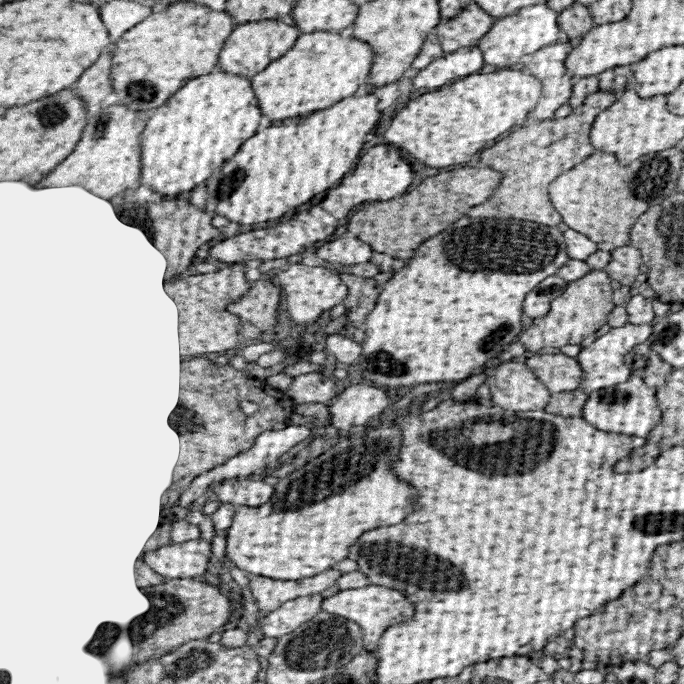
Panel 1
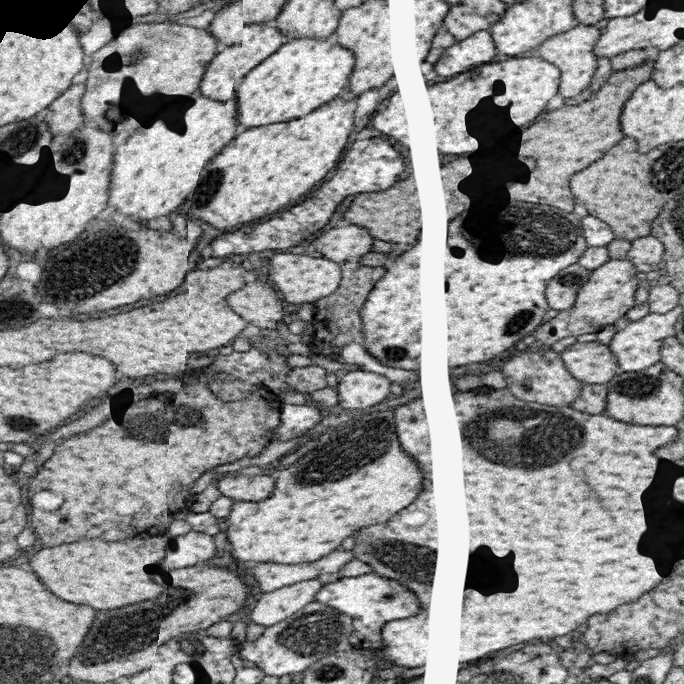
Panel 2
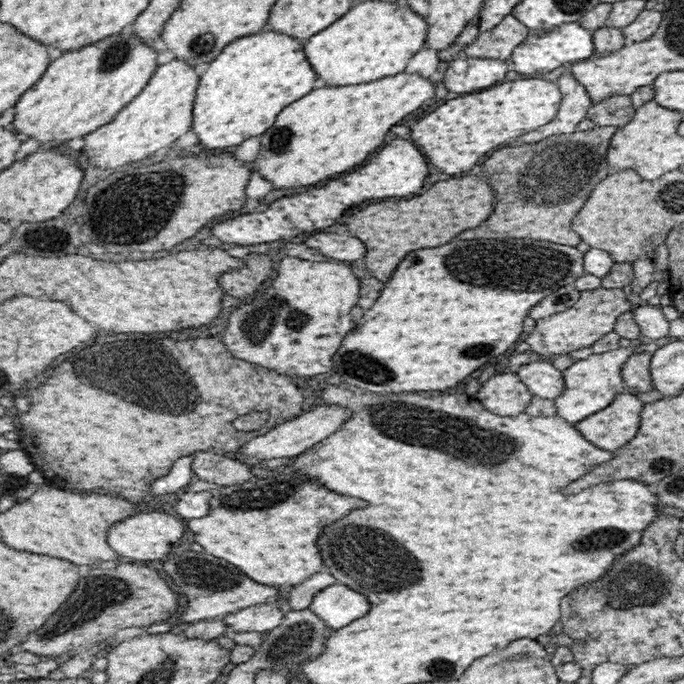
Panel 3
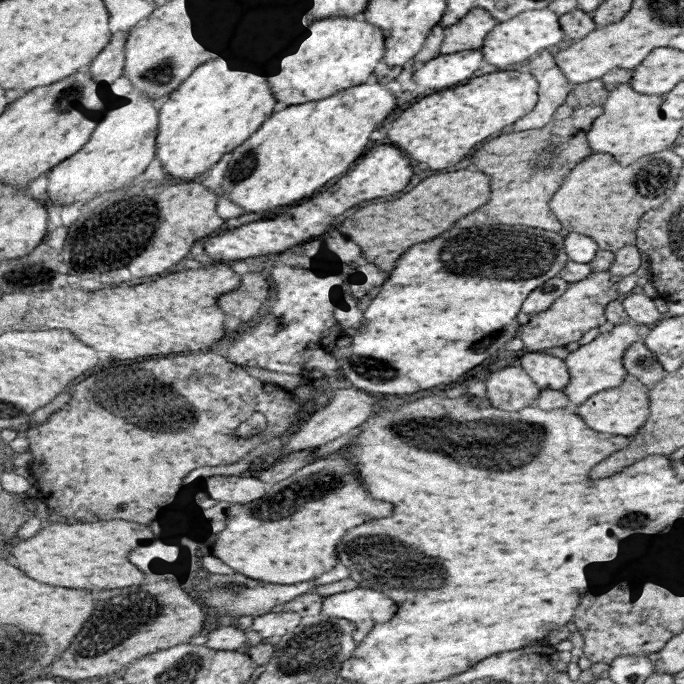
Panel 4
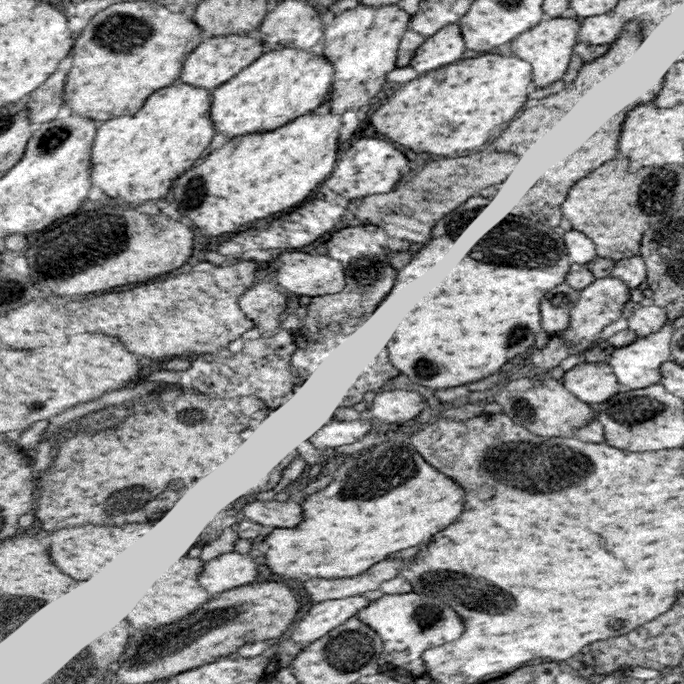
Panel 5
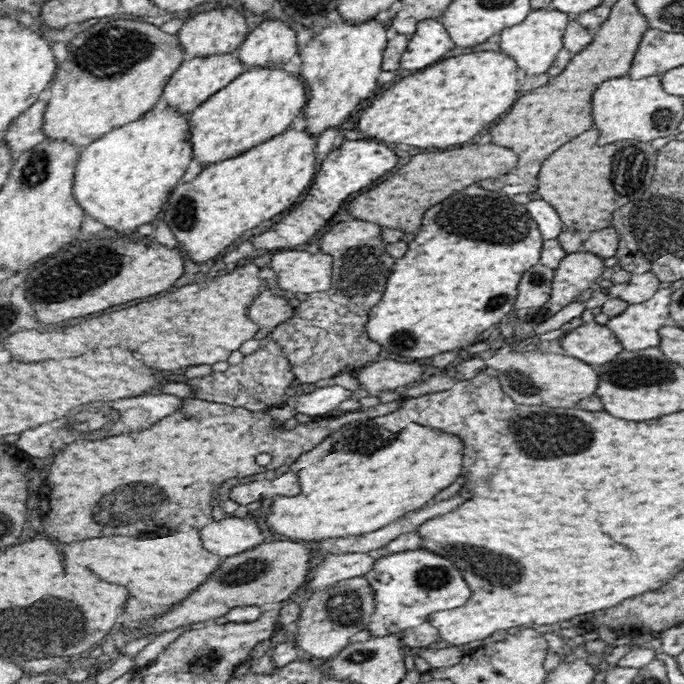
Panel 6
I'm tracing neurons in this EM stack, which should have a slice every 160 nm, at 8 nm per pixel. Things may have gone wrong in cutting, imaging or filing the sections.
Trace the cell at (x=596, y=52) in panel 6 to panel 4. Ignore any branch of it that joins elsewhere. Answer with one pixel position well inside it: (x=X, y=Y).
(x=526, y=166)

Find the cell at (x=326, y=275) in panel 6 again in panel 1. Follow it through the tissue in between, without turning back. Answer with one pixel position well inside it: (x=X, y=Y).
(x=311, y=292)

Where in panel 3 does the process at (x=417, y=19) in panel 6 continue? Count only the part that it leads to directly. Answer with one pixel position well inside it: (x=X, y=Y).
(x=498, y=44)

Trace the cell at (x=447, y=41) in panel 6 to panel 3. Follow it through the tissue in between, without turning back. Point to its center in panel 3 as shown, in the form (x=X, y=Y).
(x=466, y=74)

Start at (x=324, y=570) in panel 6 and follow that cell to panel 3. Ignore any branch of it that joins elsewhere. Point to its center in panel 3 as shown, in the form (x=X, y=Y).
(x=260, y=618)

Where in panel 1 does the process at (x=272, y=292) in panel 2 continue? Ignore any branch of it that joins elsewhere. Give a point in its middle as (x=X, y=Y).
(x=261, y=308)

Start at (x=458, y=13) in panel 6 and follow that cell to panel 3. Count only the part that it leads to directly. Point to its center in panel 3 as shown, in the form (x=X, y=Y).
(x=564, y=46)

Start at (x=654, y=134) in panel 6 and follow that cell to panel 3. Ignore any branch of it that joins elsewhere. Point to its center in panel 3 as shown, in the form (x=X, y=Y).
(x=649, y=143)

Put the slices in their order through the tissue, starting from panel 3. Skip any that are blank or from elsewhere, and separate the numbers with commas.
3, 4, 1, 2, 5, 6

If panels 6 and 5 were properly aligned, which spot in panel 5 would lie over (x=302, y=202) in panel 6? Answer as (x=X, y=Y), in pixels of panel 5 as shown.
(x=313, y=202)

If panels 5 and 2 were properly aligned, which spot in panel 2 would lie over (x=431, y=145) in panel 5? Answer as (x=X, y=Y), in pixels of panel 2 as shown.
(x=453, y=144)

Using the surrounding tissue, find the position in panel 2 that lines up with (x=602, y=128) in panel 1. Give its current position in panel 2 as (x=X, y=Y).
(x=621, y=117)

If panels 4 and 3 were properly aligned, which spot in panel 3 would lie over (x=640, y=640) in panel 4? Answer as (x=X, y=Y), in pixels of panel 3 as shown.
(x=626, y=655)

